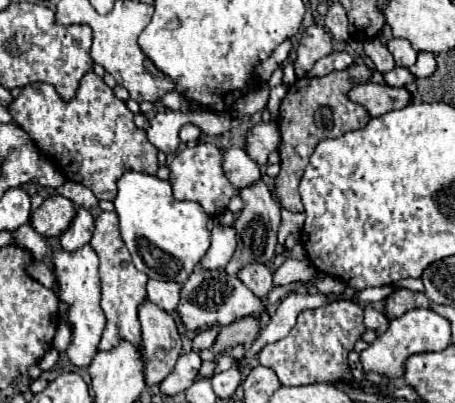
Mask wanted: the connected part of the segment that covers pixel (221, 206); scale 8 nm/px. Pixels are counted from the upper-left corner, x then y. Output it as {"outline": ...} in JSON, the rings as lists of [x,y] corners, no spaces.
{"outline":[[[199,142],[193,148],[185,148],[185,150],[177,152],[173,162],[169,164],[169,170],[171,170],[169,182],[173,188],[173,198],[175,200],[193,200],[193,202],[201,204],[203,210],[211,218],[217,218],[227,208],[229,200],[237,194],[237,190],[225,178],[221,162],[223,162],[221,150],[209,142]]]}

